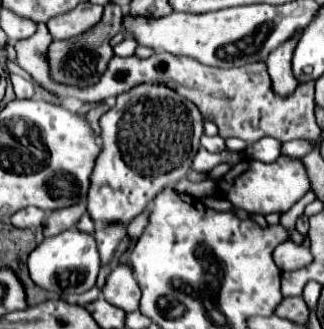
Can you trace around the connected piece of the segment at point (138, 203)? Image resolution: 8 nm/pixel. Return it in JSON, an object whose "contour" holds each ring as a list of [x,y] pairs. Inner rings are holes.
{"contour":[[[142,84],[118,96],[116,106],[100,118],[102,152],[96,160],[92,186],[88,192],[88,214],[94,224],[130,224],[138,214],[146,210],[146,206],[162,188],[182,180],[188,174],[192,158],[200,148],[200,136],[204,134],[202,124],[204,118],[198,106],[170,88]]]}

